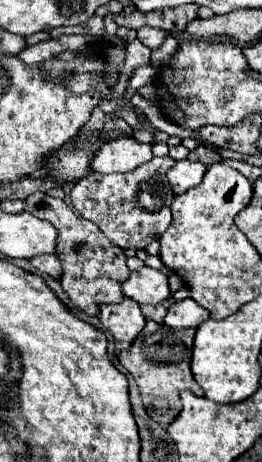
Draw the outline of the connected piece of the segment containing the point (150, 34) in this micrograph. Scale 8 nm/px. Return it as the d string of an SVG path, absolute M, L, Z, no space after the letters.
M142 27L142 29L138 29L138 39L148 49L158 49L166 37L168 37L168 33L162 31L162 29L154 29L154 27Z

